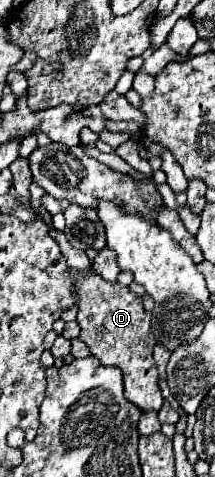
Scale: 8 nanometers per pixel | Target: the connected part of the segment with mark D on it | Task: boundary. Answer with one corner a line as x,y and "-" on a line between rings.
94,270
90,274
80,274
76,280
76,290
78,290
78,318
76,322
80,324
82,332
80,332
80,340
86,342
86,346
90,348
92,356
96,356
100,360
102,366
116,366
122,370
124,374
124,396
136,404
140,410
160,410
164,398
158,386
158,372
156,372
156,364
152,358
152,350
154,350
154,334
150,332
150,314
144,312
142,308
142,296
130,292
128,286
120,286
118,282
106,282
102,280

